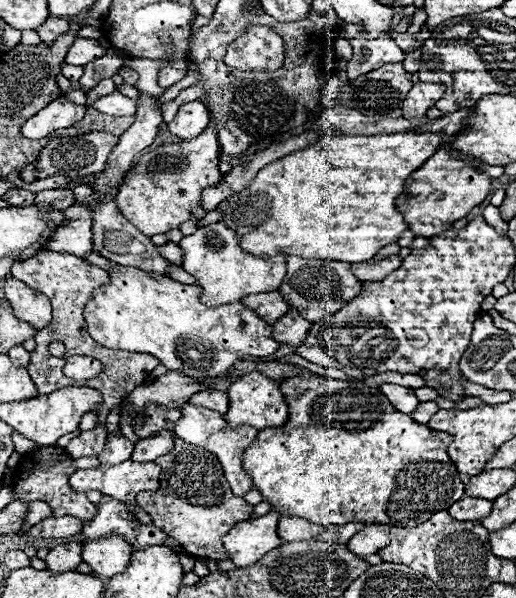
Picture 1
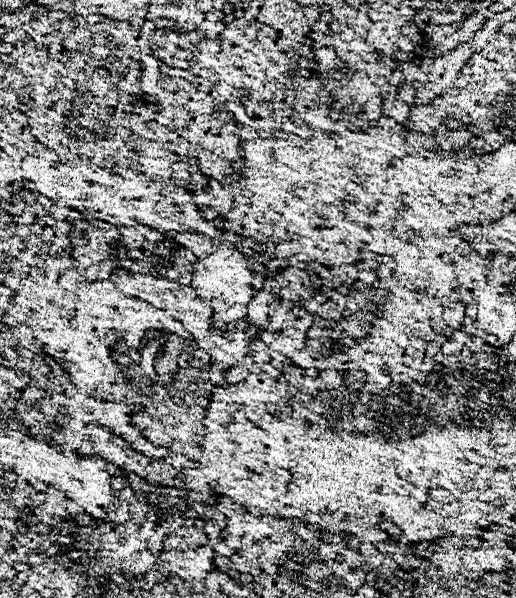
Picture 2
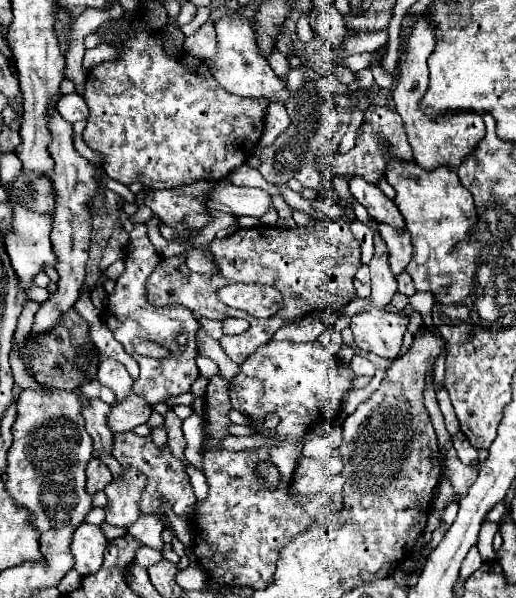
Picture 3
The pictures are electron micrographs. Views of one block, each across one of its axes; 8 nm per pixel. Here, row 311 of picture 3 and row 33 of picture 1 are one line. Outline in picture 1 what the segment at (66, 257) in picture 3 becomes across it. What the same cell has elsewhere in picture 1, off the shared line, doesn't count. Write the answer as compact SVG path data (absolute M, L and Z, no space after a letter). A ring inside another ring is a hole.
M48 18L42 26L38 26L38 34L44 42L54 42L62 34L68 34L68 22L62 18Z

